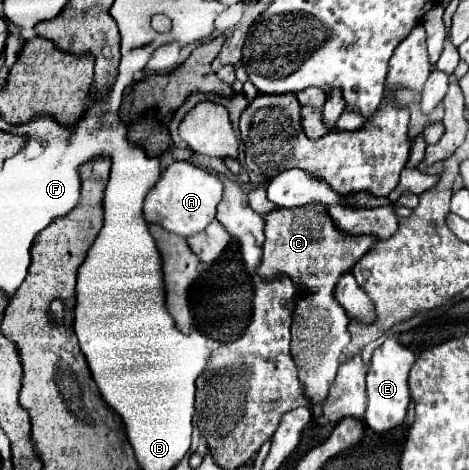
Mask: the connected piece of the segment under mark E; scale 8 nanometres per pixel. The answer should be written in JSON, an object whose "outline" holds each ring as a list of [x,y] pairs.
{"outline":[[[386,338],[382,346],[378,346],[370,360],[370,370],[366,376],[366,414],[364,422],[376,430],[376,432],[388,432],[396,426],[400,426],[406,418],[406,410],[410,404],[408,394],[408,372],[414,364],[414,354],[404,344],[400,344],[396,338]]]}

